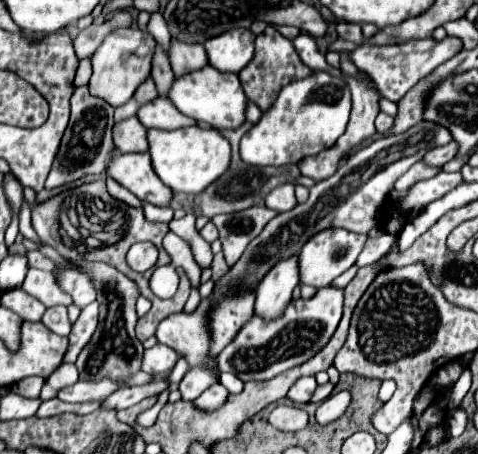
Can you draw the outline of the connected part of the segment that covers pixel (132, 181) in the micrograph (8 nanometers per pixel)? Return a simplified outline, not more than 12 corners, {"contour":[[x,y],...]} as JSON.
{"contour":[[148,153],[116,155],[106,173],[144,203],[168,207]]}

